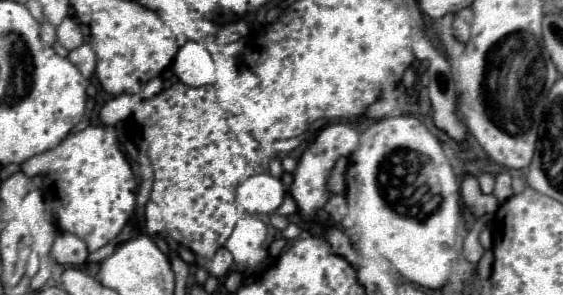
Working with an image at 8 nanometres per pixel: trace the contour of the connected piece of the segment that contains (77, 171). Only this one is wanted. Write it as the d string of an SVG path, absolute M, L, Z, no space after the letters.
M89 125L83 131L69 135L57 149L25 161L21 171L49 175L53 179L57 225L61 231L83 239L89 253L113 241L133 217L137 179L121 151L115 127Z

